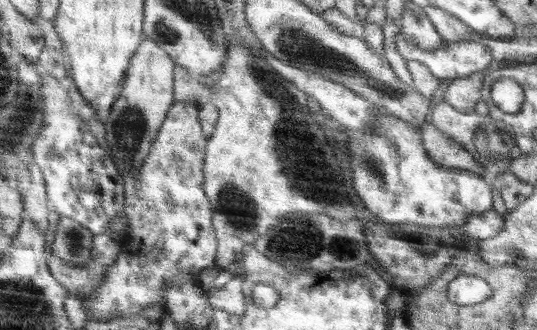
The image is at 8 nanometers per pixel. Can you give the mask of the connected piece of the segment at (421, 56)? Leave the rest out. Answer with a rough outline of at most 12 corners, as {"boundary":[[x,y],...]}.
{"boundary":[[404,33],[396,50],[440,80],[430,88],[430,111],[444,100],[452,80],[496,65],[478,41],[442,42],[424,50]]}

